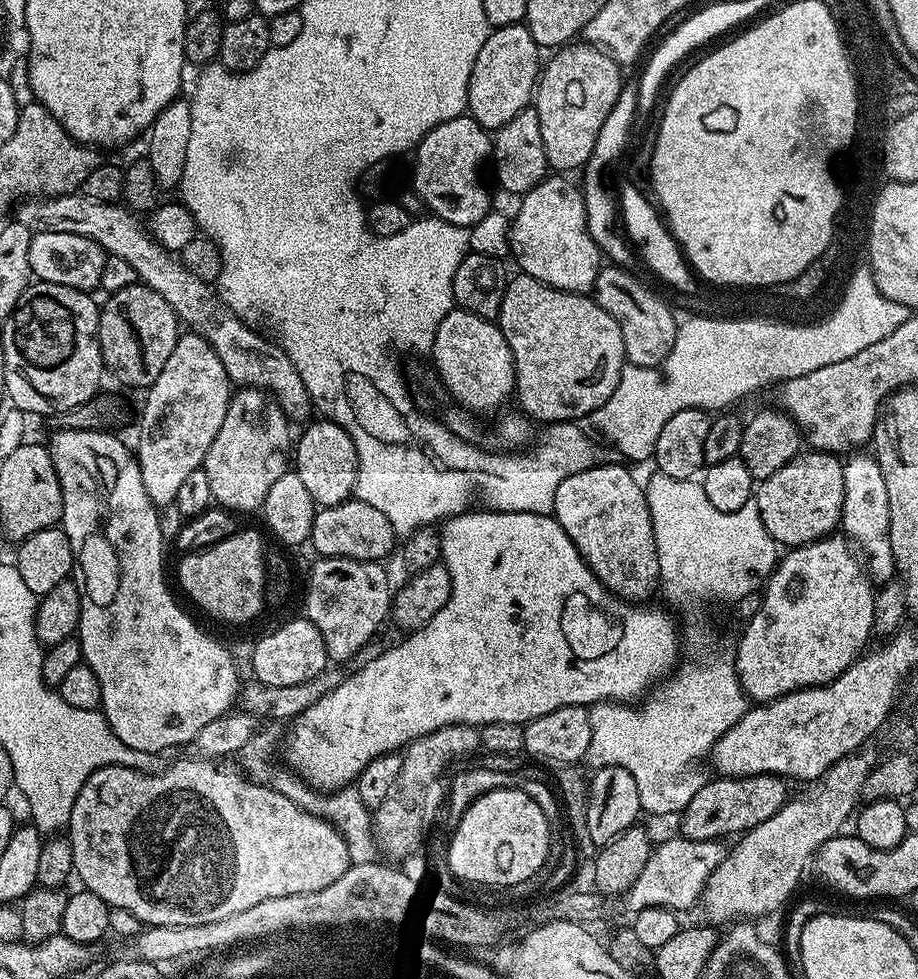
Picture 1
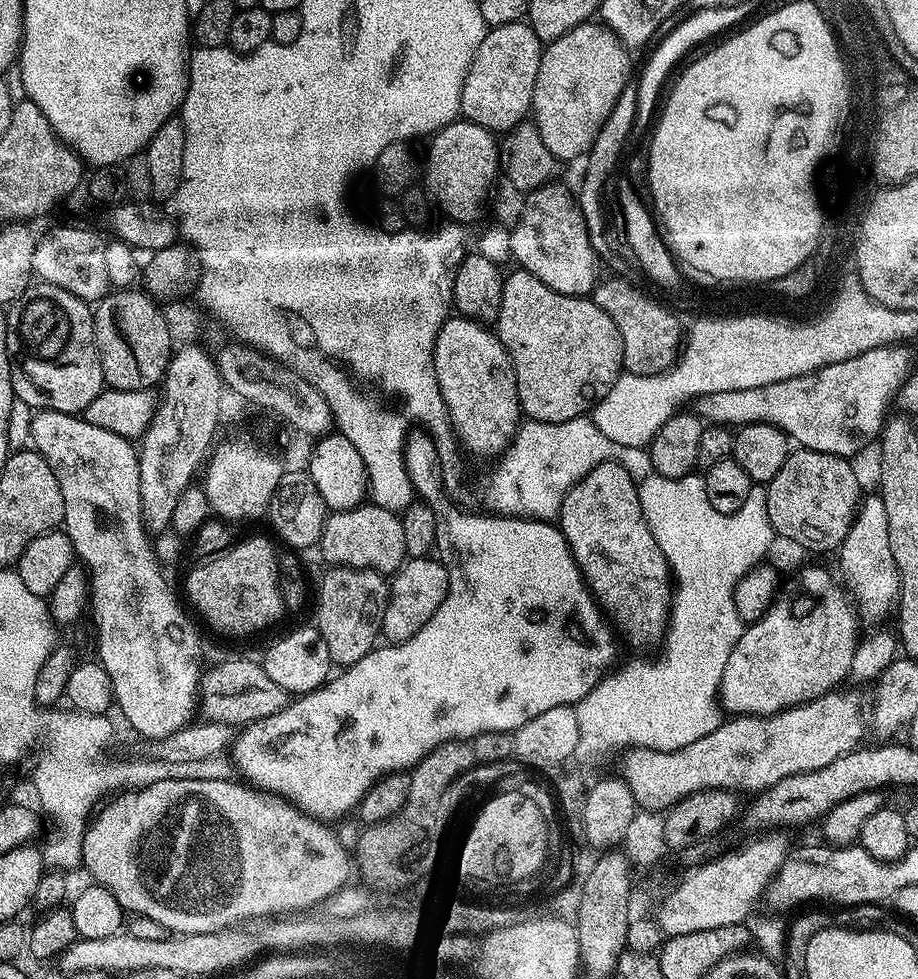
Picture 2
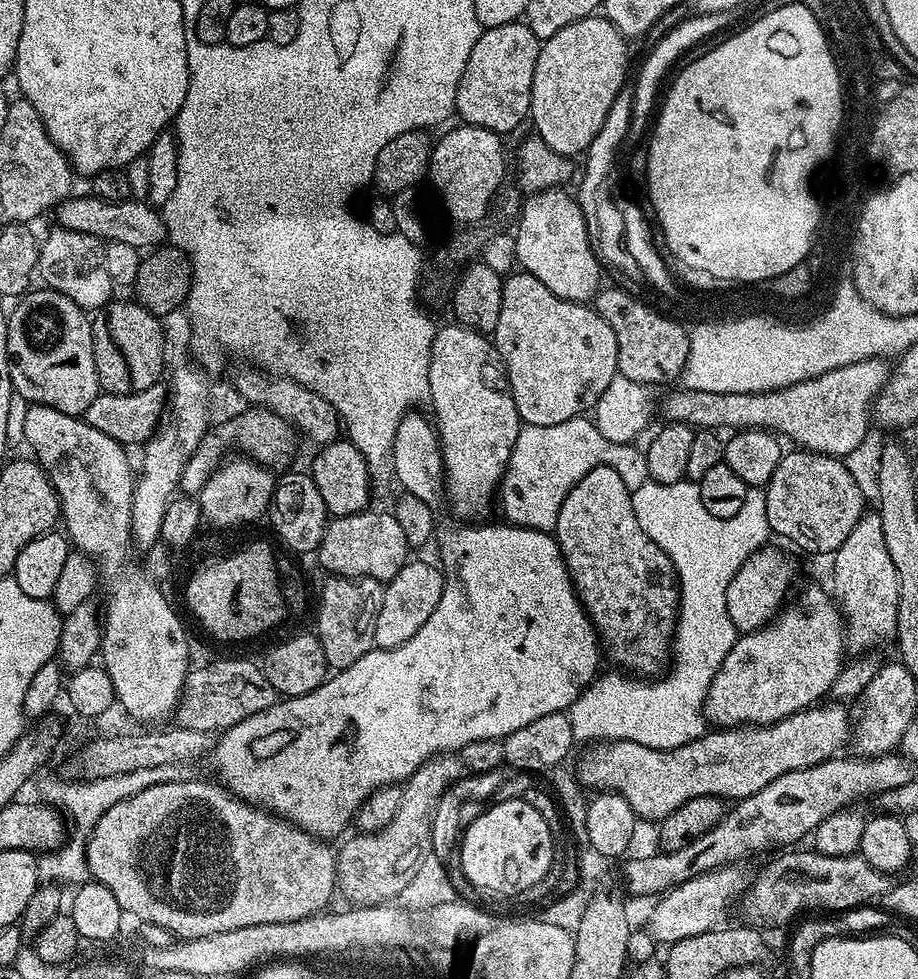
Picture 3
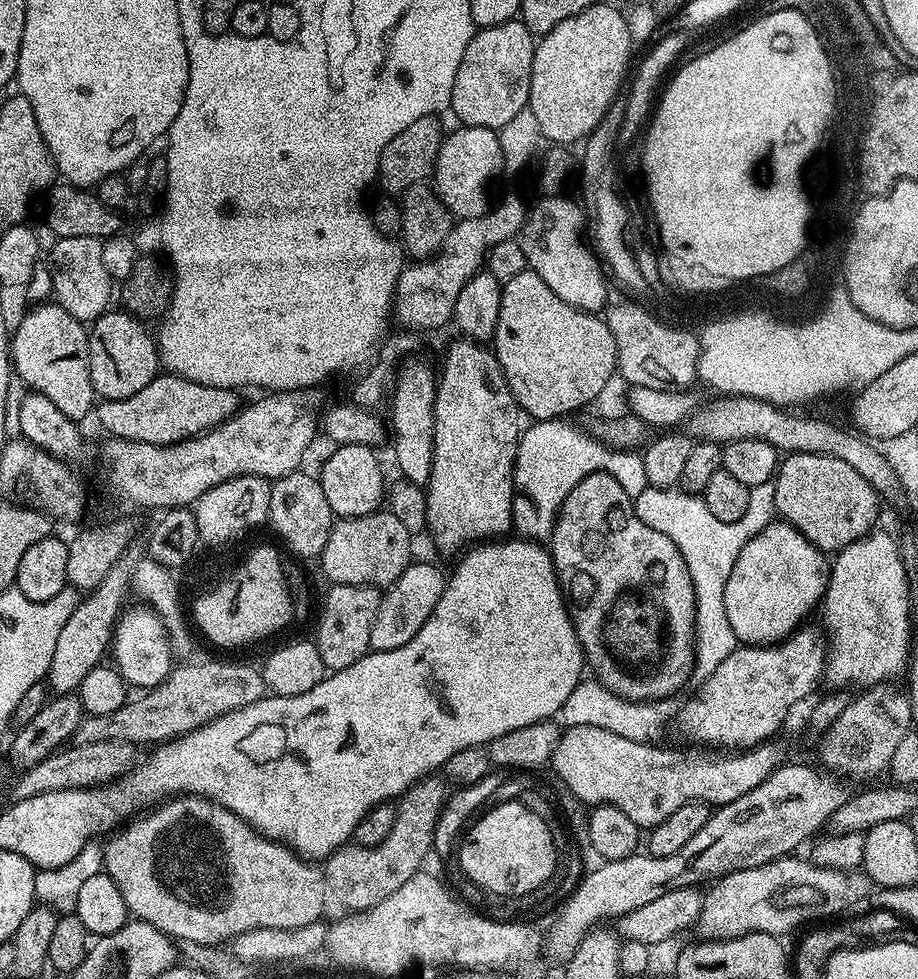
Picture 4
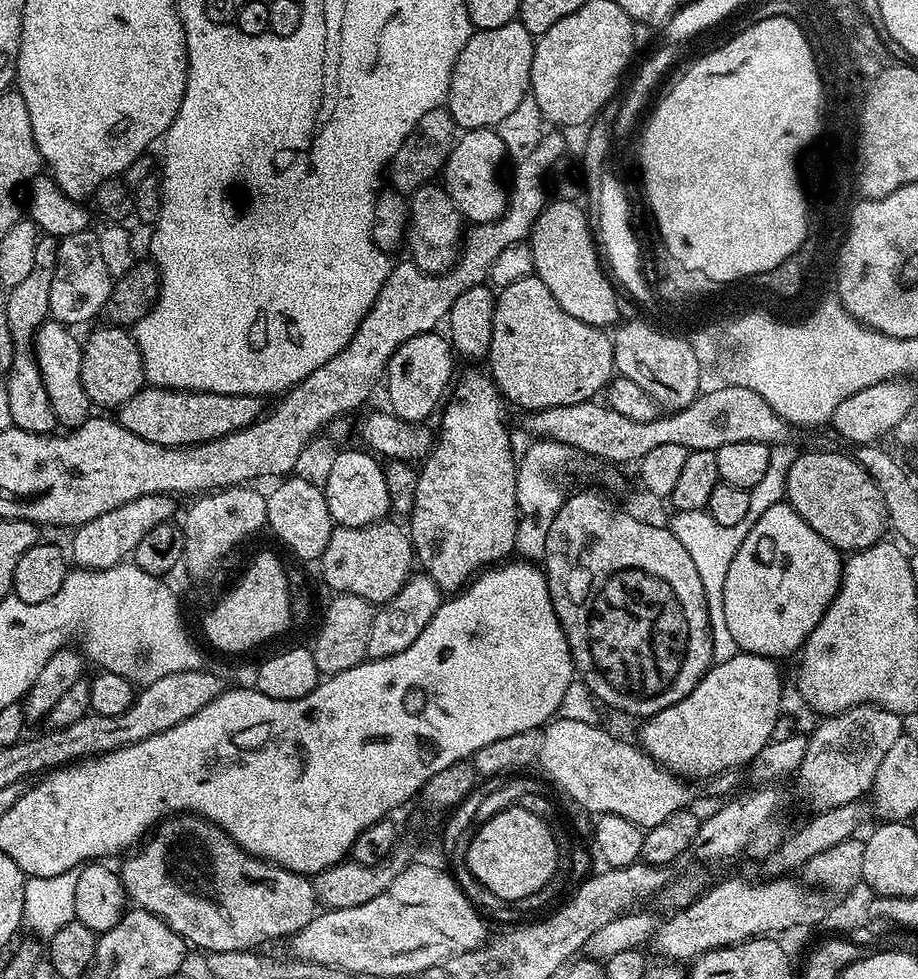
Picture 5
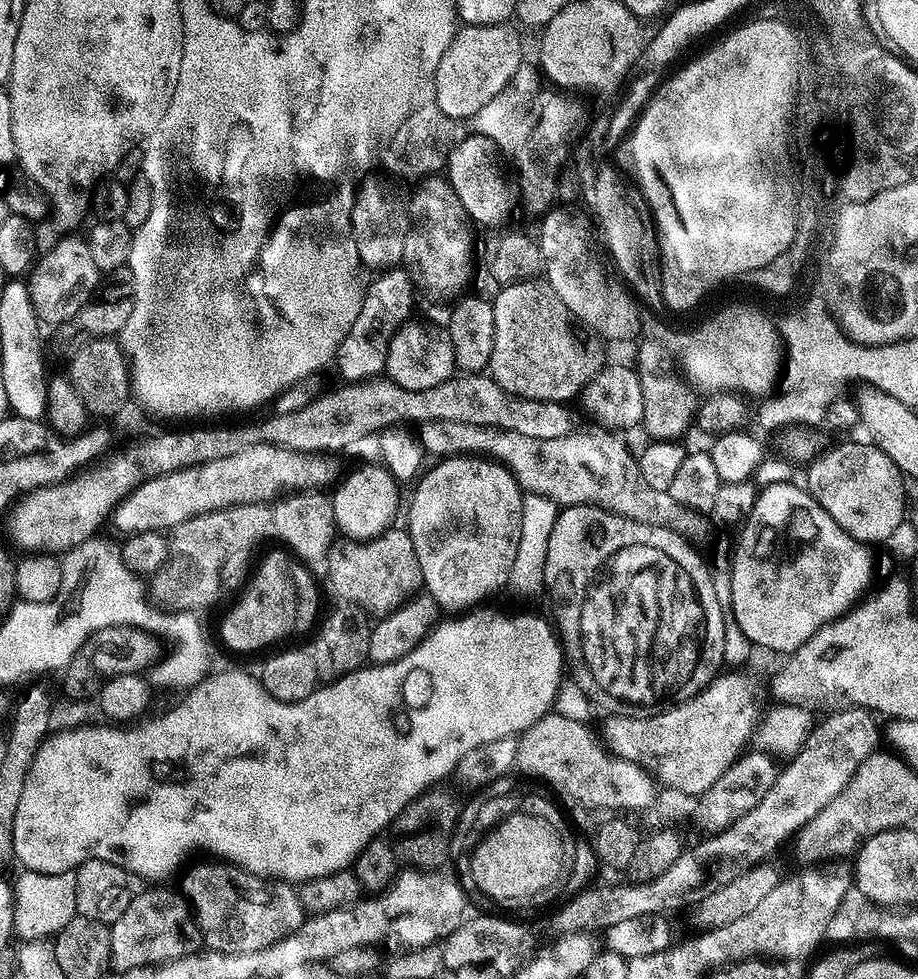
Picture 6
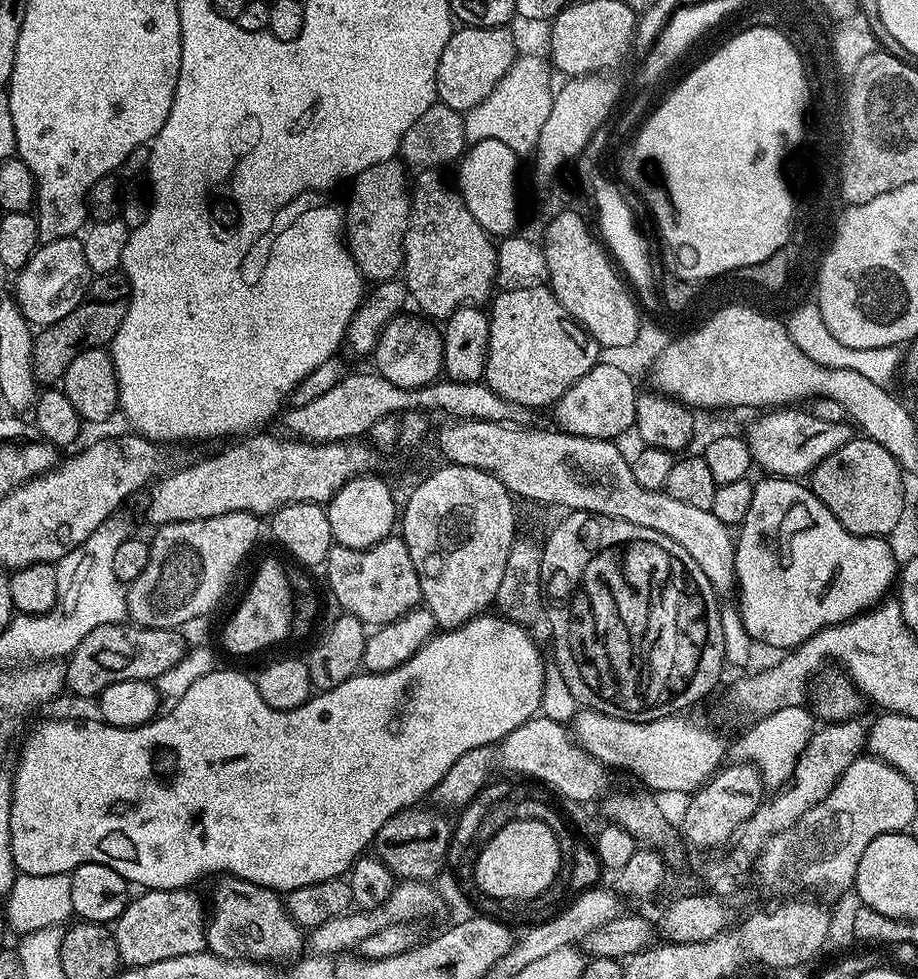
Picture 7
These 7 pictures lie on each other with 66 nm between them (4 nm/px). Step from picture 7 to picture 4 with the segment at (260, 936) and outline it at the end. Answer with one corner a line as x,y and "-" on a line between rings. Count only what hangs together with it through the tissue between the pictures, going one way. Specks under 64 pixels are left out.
181,794
129,819
123,827
113,831
105,839
109,839
108,841
103,841
103,871
112,879
114,886
118,886
118,890
122,890
122,898
126,902
129,913
135,919
150,922
155,928
162,930
167,936
173,937
177,941
190,939
193,942
220,946
224,944
223,940
231,942
236,936
246,931
258,930
262,927
280,927
282,930
306,927
308,923
319,921
324,916
322,914
324,912
324,896
326,900
326,889
323,871
315,863
305,860
303,856
297,856
287,844
279,840
269,840
268,837
257,832
251,824
247,824
241,816
226,810
215,800
208,800
204,796

